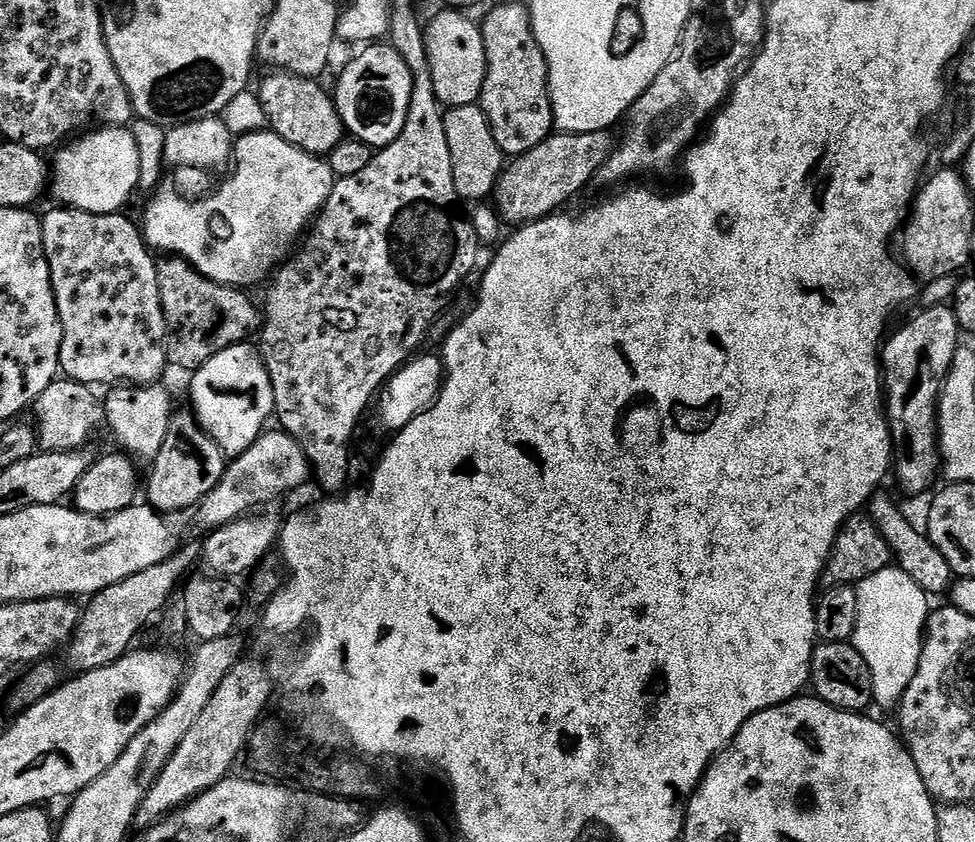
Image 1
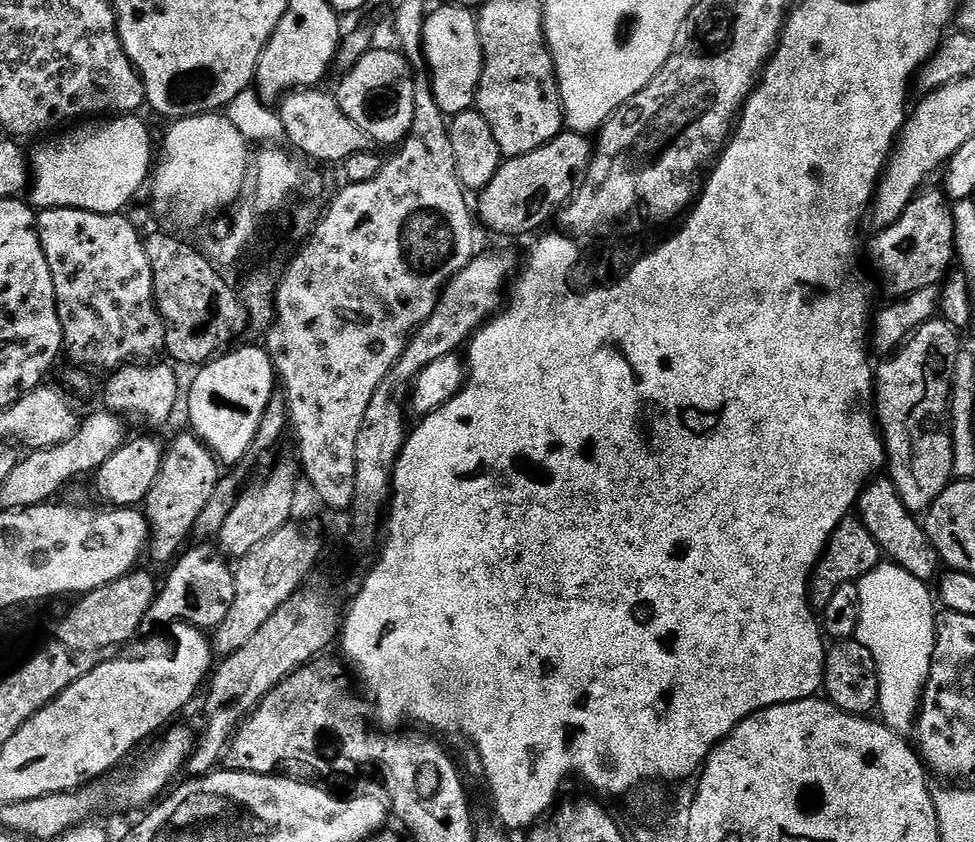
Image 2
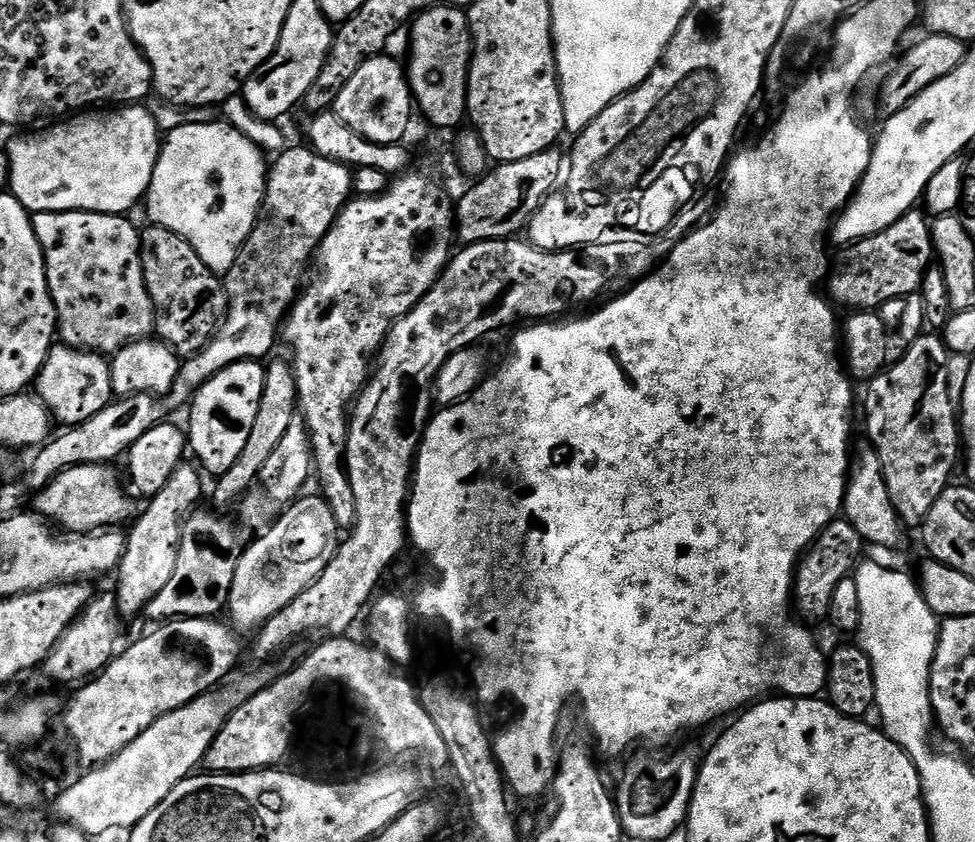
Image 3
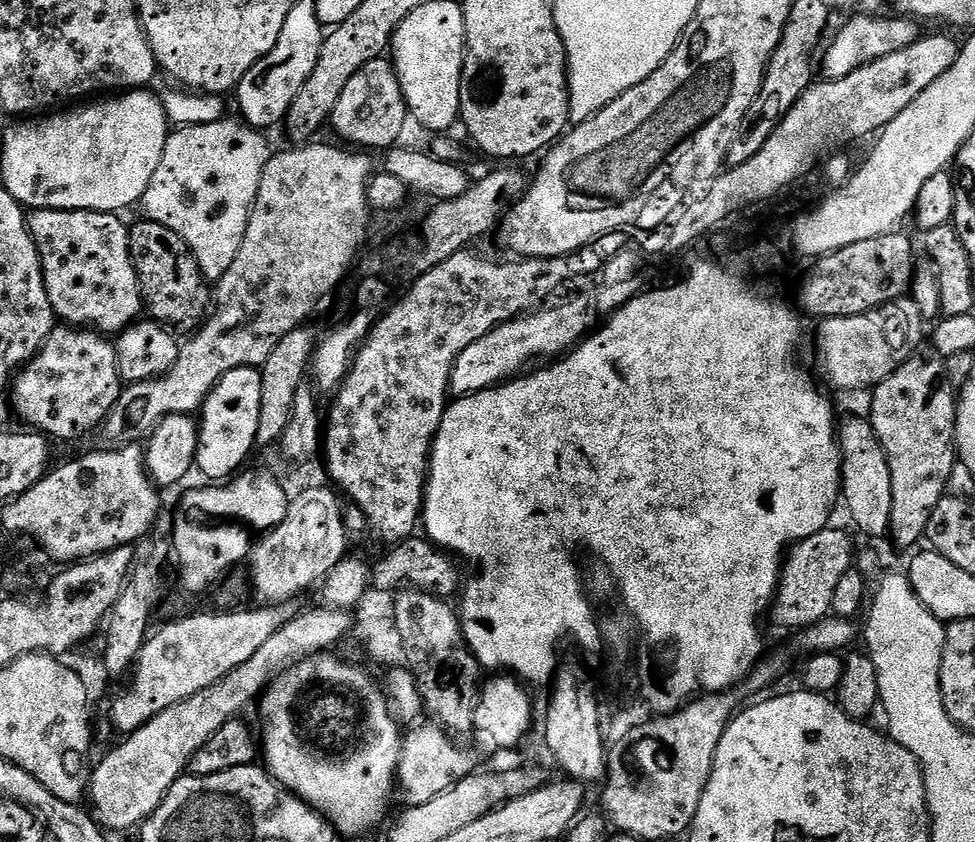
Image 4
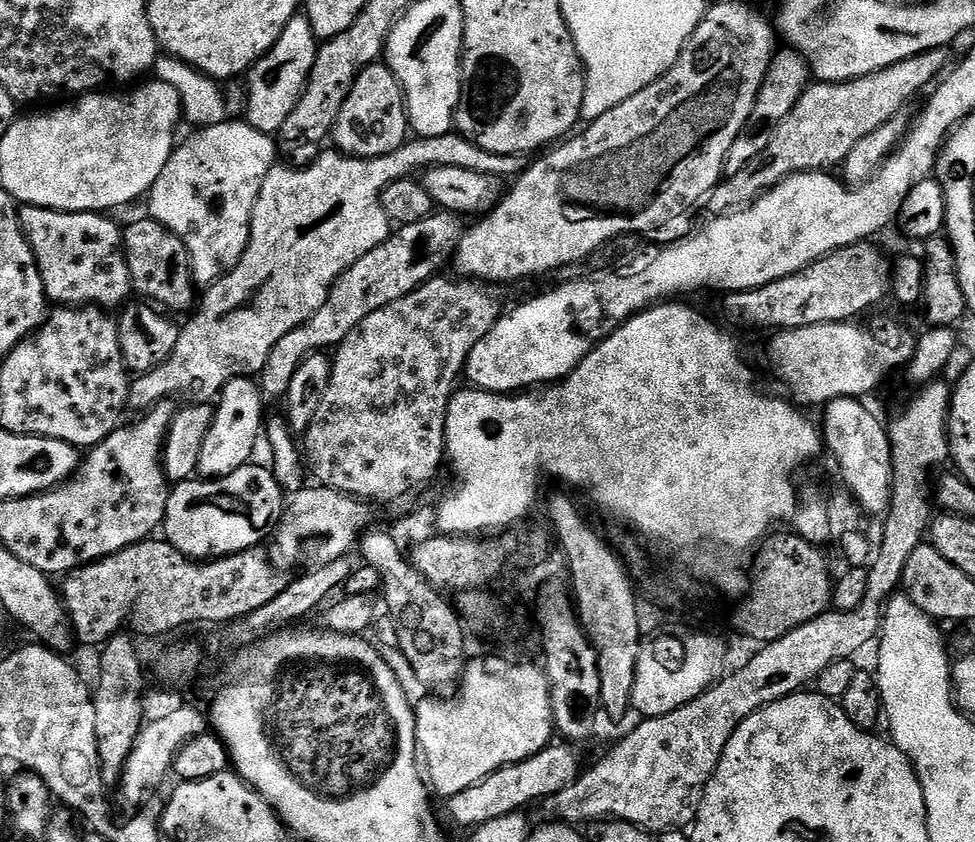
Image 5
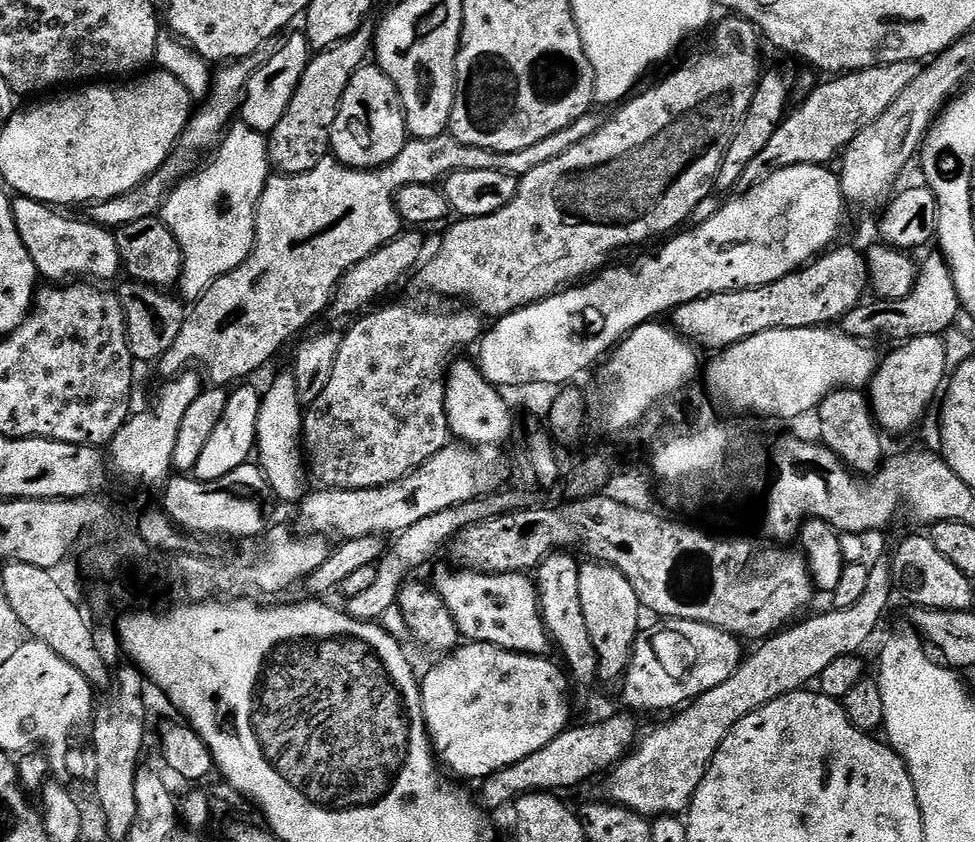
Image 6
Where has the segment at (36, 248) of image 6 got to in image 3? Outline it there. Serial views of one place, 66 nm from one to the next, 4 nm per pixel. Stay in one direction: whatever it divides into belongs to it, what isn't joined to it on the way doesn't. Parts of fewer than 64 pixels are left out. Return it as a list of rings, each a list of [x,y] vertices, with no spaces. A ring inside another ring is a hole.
[[[37,212],[32,216],[34,234],[42,246],[42,254],[44,255],[48,289],[56,307],[58,336],[70,348],[77,348],[80,352],[111,354],[122,350],[126,345],[134,343],[135,340],[147,340],[155,333],[156,307],[146,290],[146,278],[142,274],[142,258],[140,257],[141,229],[139,227],[135,228],[128,219],[129,217],[127,215],[113,214],[110,212]]]

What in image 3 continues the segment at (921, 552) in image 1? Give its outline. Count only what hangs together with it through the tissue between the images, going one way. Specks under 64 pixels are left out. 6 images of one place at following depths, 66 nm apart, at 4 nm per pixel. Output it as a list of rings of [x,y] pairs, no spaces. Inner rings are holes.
[[[865,446],[855,453],[848,474],[848,490],[844,495],[843,519],[858,530],[865,545],[876,548],[900,548],[904,544],[906,525],[901,520],[894,502],[890,502],[890,490],[886,486],[886,474],[875,448]]]

